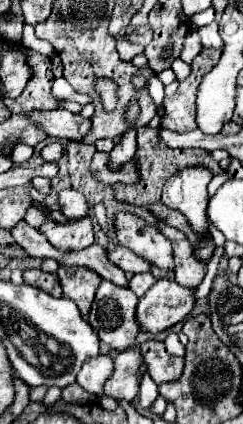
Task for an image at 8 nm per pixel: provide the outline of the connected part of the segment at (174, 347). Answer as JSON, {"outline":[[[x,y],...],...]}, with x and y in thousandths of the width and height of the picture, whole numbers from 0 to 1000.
{"outline":[[[704,781],[704,785],[687,790],[687,800],[679,800],[679,818],[687,818],[687,828],[695,828],[704,837],[737,837],[737,842],[753,842],[753,833],[761,833],[761,818],[745,814],[745,804],[737,804],[737,795],[728,795],[720,781]]]}

